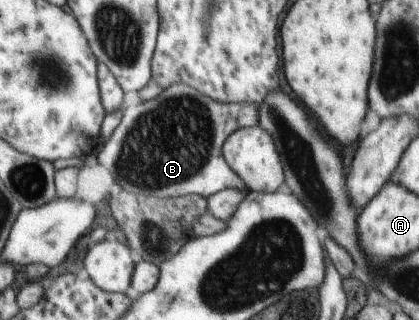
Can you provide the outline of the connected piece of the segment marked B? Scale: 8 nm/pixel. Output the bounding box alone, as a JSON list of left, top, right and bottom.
[96,84,259,198]

